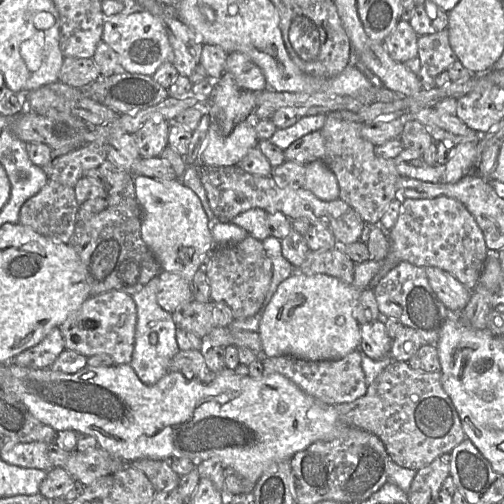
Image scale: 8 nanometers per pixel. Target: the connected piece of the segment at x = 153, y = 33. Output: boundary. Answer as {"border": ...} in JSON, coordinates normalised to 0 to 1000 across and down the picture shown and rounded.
{"border":[[[246,18],[208,38],[202,81],[232,107],[244,137],[260,147],[304,151],[327,123],[345,125],[345,101],[321,42],[286,18]]]}

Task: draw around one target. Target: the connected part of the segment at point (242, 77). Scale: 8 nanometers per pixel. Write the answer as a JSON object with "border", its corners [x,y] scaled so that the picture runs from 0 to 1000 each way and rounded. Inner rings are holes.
{"border":[[[482,105],[452,107],[446,141],[462,149],[466,163],[478,177],[516,183],[532,175],[522,141]]]}

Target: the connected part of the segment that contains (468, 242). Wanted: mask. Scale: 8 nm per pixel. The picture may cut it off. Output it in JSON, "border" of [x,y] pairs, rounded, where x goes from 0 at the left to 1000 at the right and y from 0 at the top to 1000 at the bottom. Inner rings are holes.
{"border":[[[887,389],[857,395],[800,395],[784,446],[772,458],[772,496],[794,520],[829,530],[865,530],[889,540],[938,575],[972,496],[940,429],[909,397]]]}

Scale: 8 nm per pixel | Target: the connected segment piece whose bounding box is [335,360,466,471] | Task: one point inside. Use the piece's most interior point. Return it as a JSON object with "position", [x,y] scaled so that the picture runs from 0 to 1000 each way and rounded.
{"position":[812,815]}

